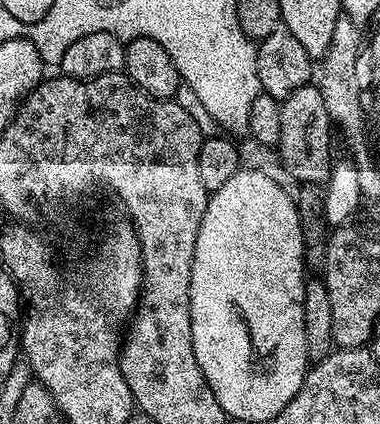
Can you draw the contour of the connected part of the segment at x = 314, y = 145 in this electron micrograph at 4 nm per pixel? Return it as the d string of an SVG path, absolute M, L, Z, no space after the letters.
M310 85L295 89L286 99L280 100L281 116L279 141L276 154L281 154L281 163L285 171L301 185L324 185L329 182L329 171L333 168L335 156L329 144L329 127L331 120L327 105L323 105L323 93L320 86Z

